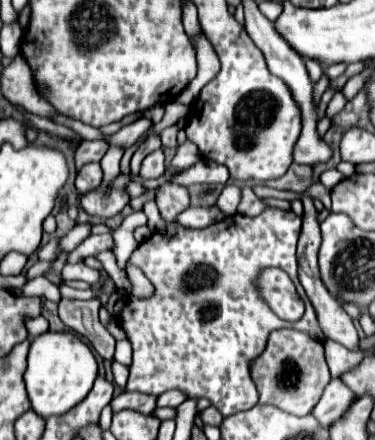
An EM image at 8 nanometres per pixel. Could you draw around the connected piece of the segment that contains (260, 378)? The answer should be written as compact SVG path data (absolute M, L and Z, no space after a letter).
M282 328L274 330L260 356L250 362L250 376L260 392L260 404L274 404L290 414L306 416L314 410L324 386L332 380L326 360L324 346L314 342L308 334Z

